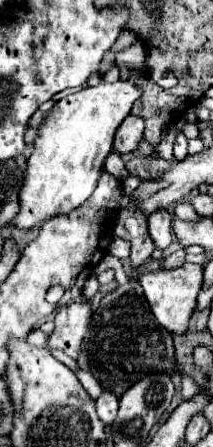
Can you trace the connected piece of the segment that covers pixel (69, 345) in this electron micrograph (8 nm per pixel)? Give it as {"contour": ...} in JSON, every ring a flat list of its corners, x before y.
{"contour":[[70,303,62,307,54,319,56,329,48,337,48,351,60,349,72,359,76,359,80,355,82,339,88,331,90,315,90,305,86,303]]}

